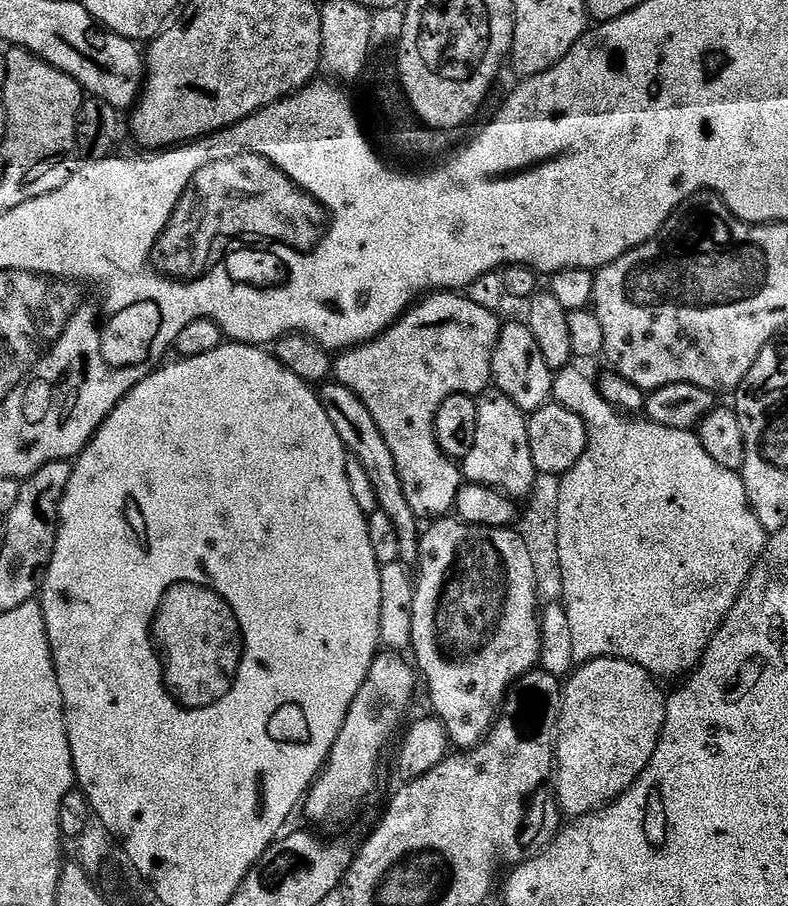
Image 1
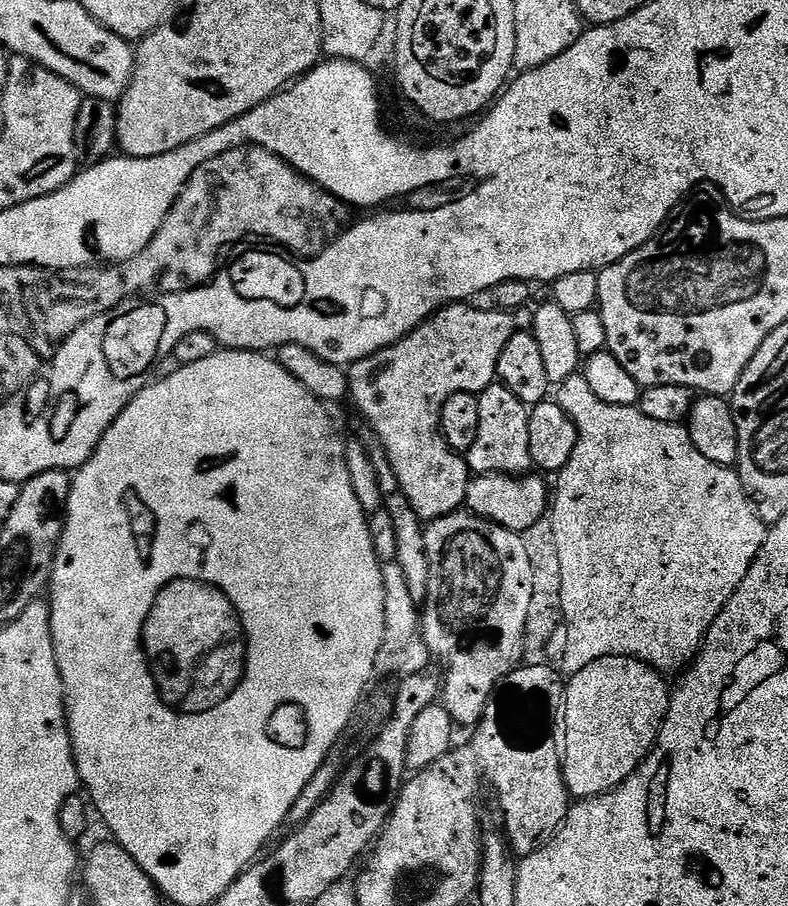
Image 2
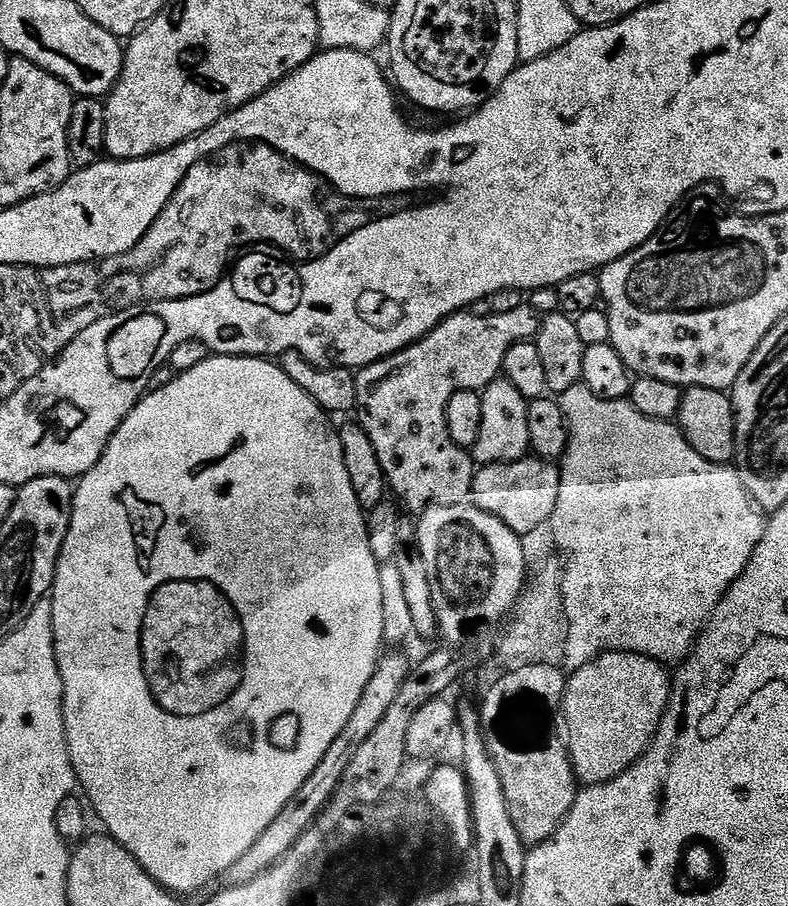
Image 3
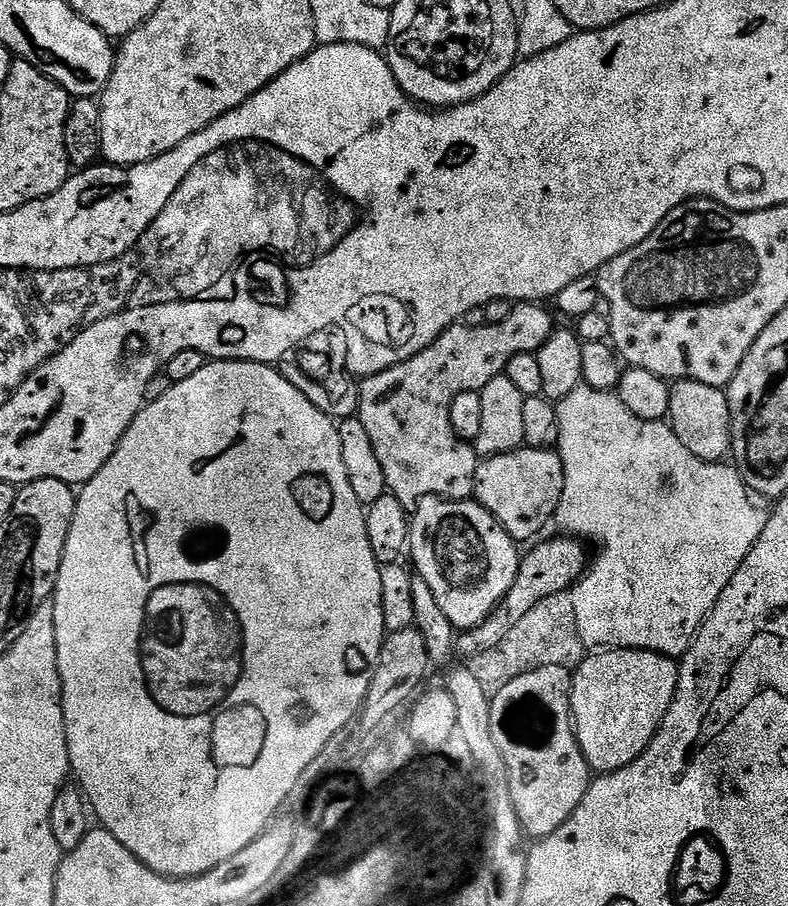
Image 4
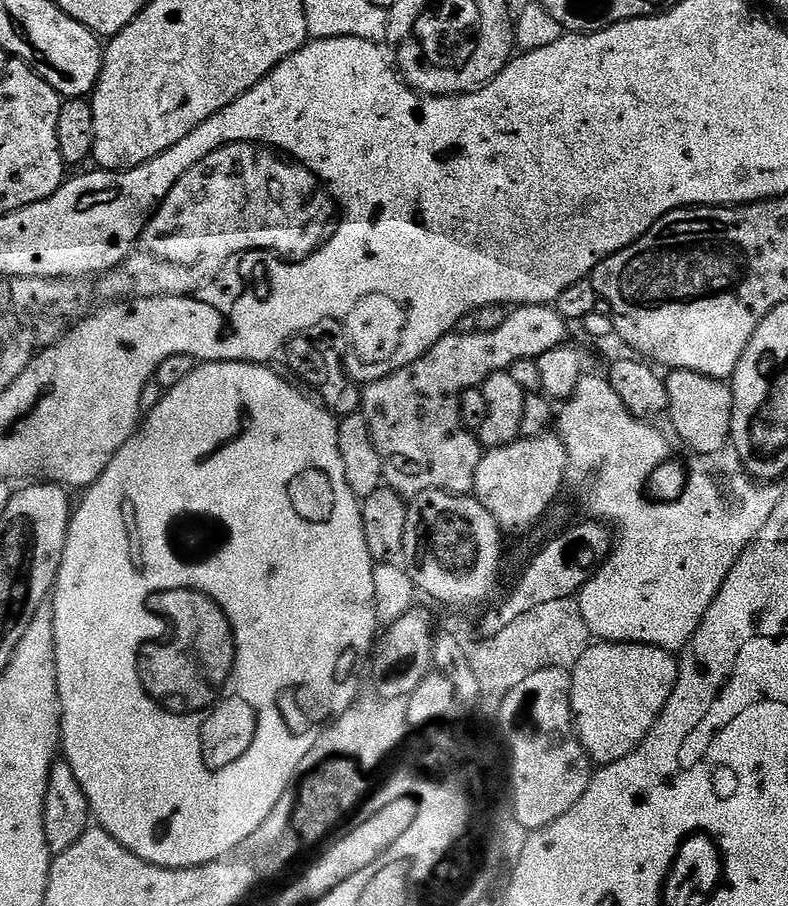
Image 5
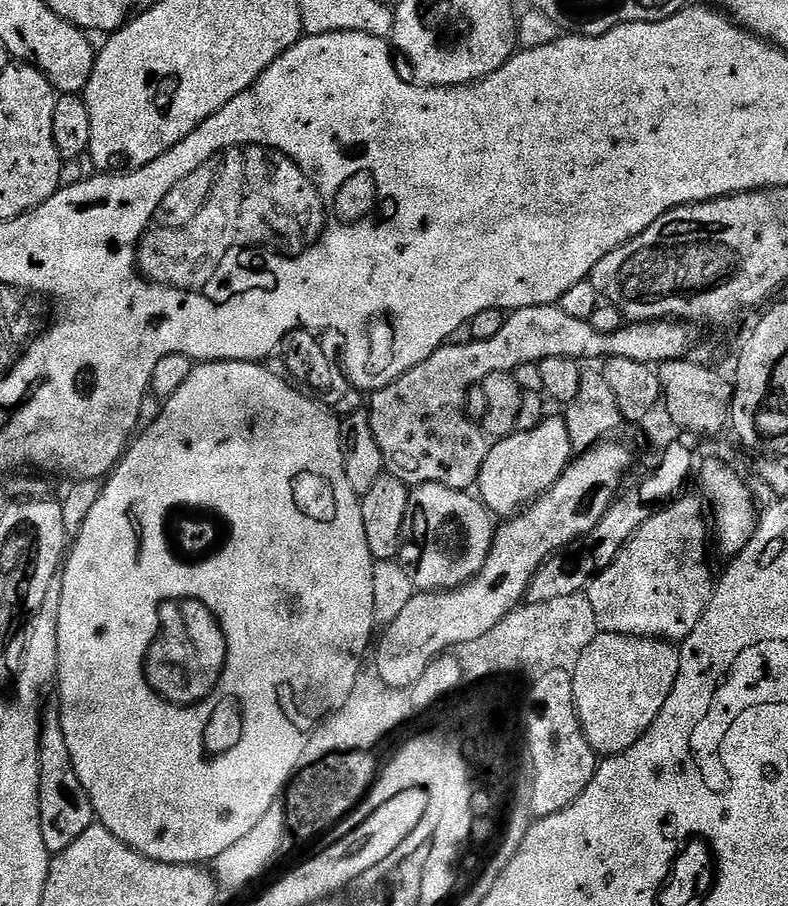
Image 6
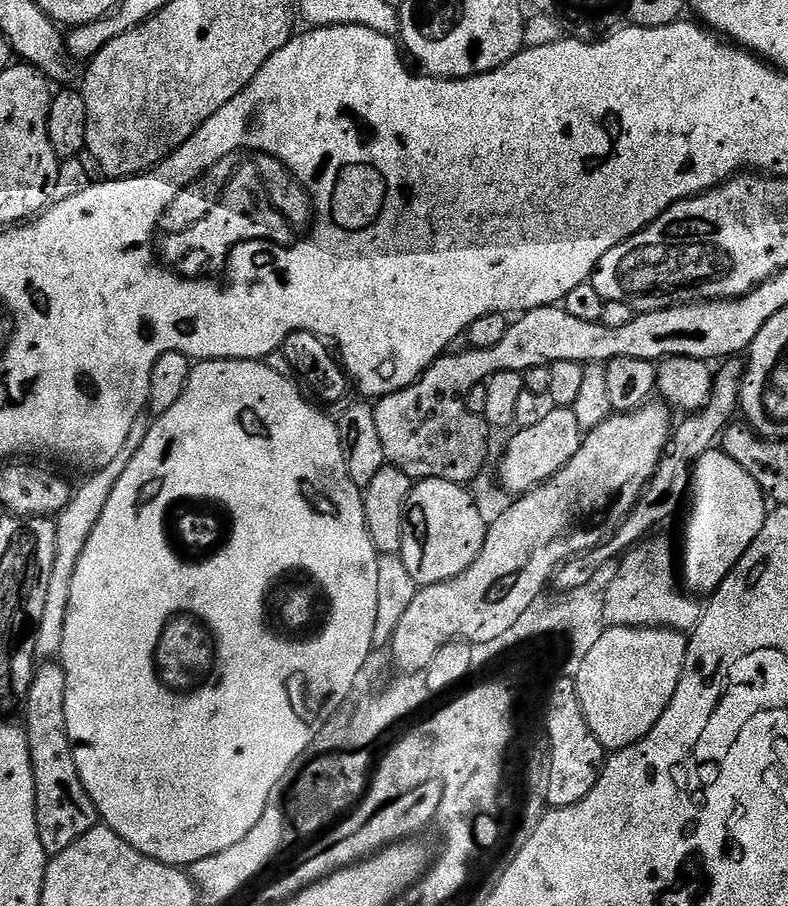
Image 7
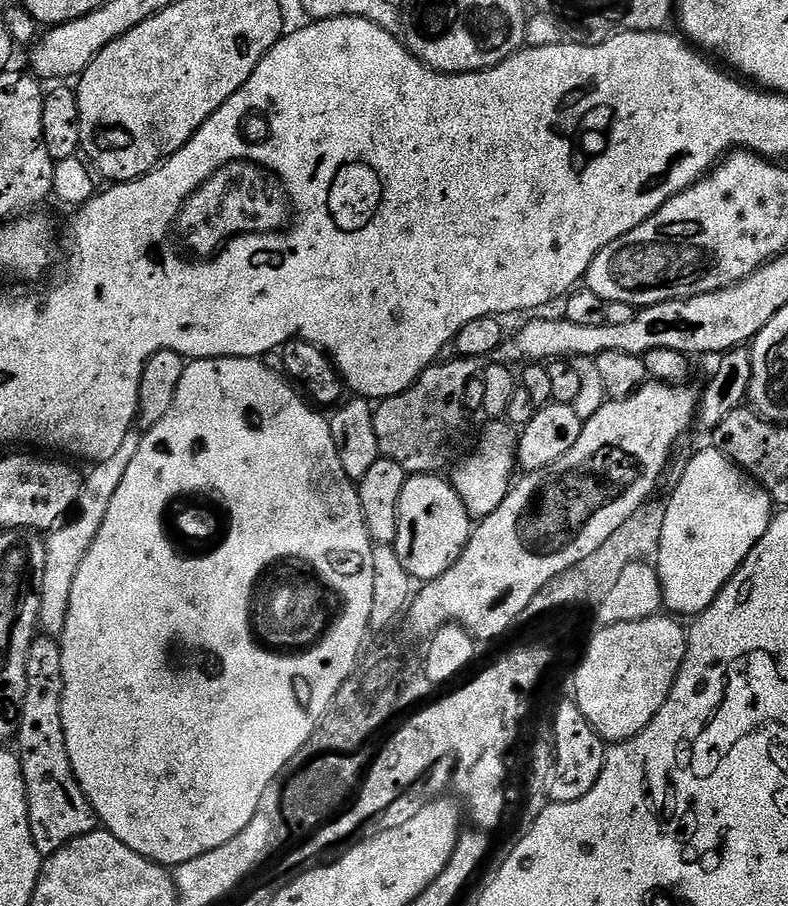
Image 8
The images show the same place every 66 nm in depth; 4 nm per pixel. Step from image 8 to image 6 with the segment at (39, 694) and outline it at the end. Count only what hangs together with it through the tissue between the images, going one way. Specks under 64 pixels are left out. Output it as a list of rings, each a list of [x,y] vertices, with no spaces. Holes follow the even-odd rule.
[[[45,707],[42,712],[40,730],[40,825],[42,826],[42,842],[46,842],[46,850],[49,854],[61,852],[66,850],[66,846],[70,846],[70,842],[74,842],[74,838],[86,834],[86,830],[93,823],[92,803],[72,765],[70,750],[66,746],[66,734],[62,734],[59,707]]]

